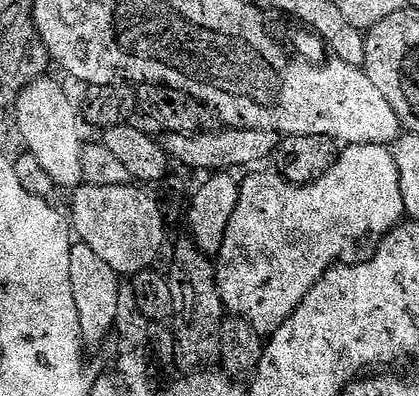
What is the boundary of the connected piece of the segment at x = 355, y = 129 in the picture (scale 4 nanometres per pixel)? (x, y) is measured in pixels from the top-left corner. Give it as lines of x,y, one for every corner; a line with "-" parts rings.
340,62
331,71
319,66
319,111
324,122
347,135
350,144
381,144
392,146
403,130
397,113
373,84
364,68

